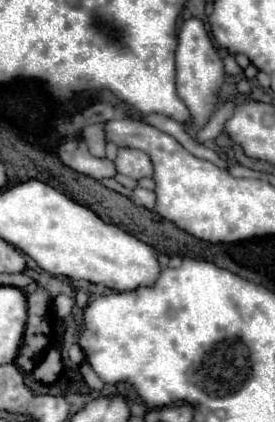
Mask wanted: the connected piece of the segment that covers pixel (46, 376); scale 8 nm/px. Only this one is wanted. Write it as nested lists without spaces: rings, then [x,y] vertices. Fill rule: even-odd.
[[[50,349],[46,351],[44,359],[40,361],[40,365],[32,371],[32,377],[36,381],[42,381],[42,383],[54,383],[62,371],[62,357],[60,357],[60,351],[58,349]]]

